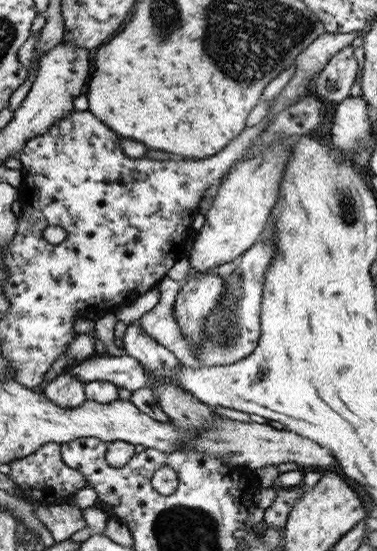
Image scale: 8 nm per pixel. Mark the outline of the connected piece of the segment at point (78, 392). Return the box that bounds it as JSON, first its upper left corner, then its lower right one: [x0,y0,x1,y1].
[41,372,85,408]

